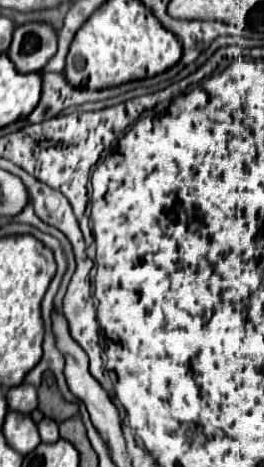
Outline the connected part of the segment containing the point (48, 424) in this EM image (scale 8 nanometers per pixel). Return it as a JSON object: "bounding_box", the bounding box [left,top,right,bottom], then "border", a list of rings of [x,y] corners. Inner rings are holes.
{"bounding_box":[37,418,59,442],"border":[[[43,418],[37,424],[37,428],[39,428],[41,442],[57,442],[59,440],[59,428],[57,428],[57,424],[51,418]]]}

